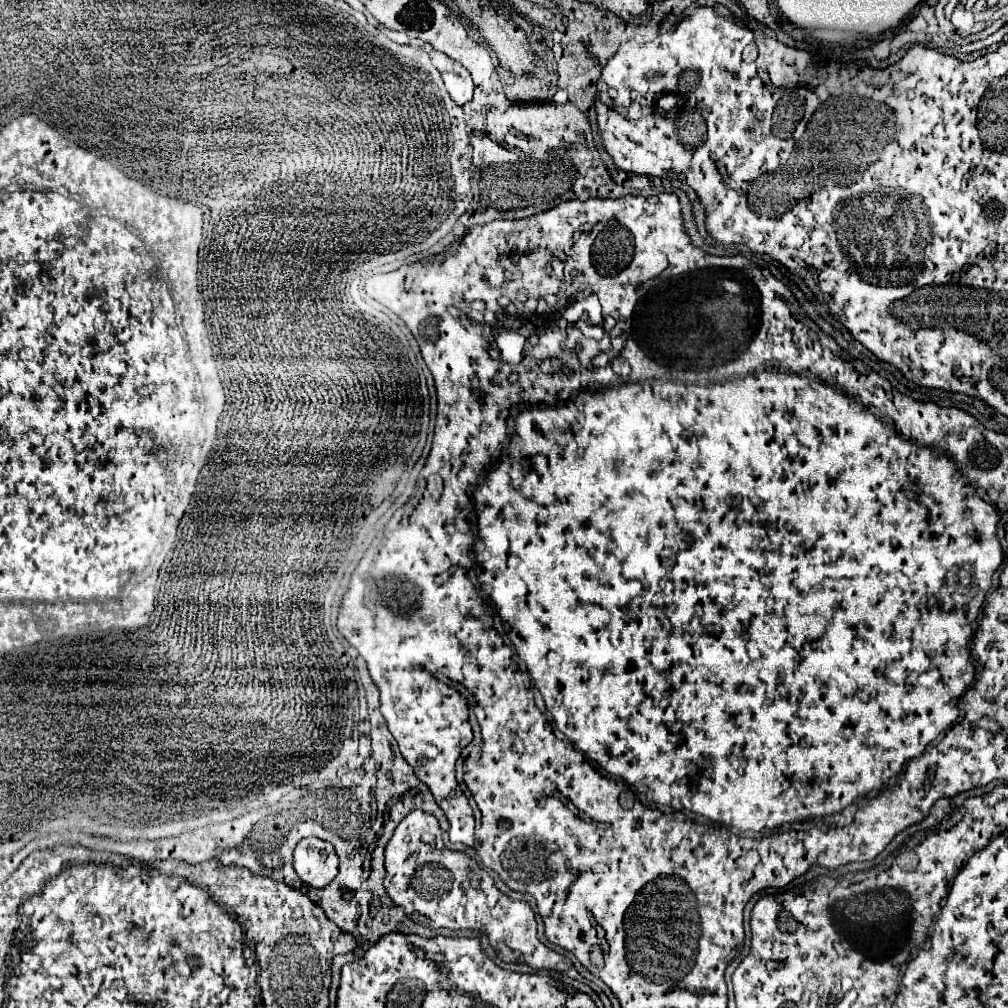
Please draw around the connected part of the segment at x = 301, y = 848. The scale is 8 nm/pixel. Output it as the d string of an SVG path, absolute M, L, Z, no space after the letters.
M304 838L294 850L294 868L302 882L324 888L338 874L334 846L320 838Z

